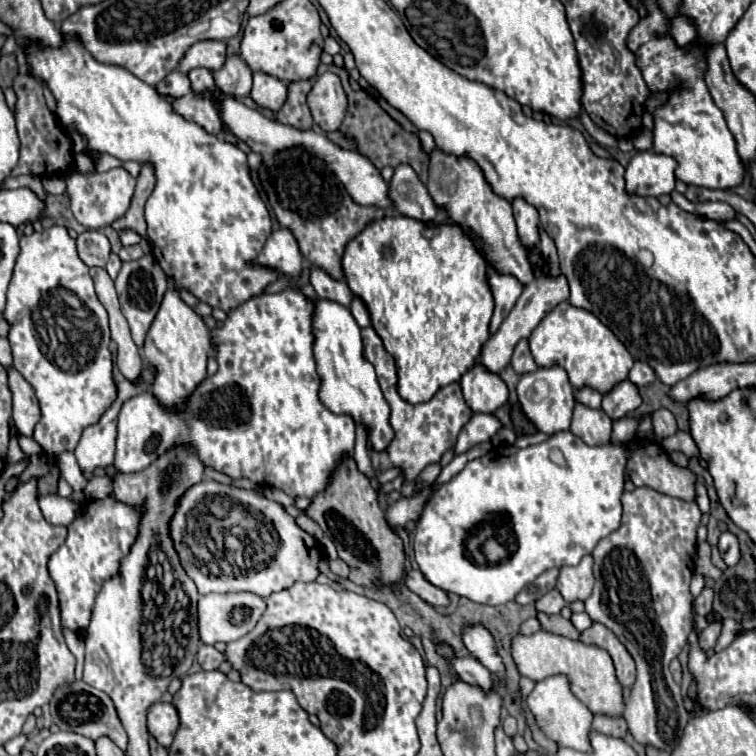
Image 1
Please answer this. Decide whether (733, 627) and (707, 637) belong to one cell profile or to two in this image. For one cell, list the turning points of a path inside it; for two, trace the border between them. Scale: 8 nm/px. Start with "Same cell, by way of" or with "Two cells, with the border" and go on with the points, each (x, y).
Two cells, with the border (713, 651), (717, 639), (721, 634), (721, 620)

